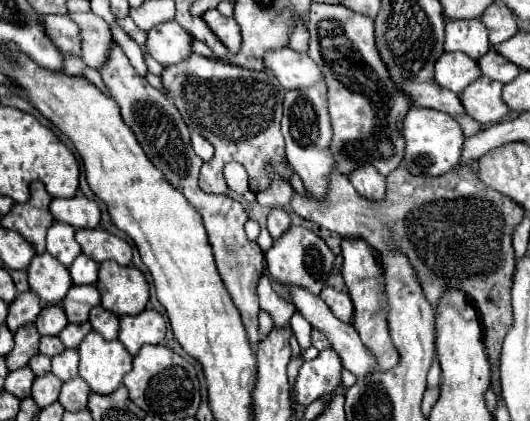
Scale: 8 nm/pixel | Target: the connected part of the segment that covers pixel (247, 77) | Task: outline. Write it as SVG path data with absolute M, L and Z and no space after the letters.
M190 54L180 64L166 66L160 78L188 128L210 140L216 150L216 156L200 170L200 188L204 192L226 194L226 180L222 170L232 160L246 166L246 172L256 190L264 190L268 186L264 160L272 160L276 170L284 178L290 178L290 172L282 166L284 138L280 132L282 100L286 90L280 86L280 82L276 82L276 78L266 72L222 64L200 54Z

